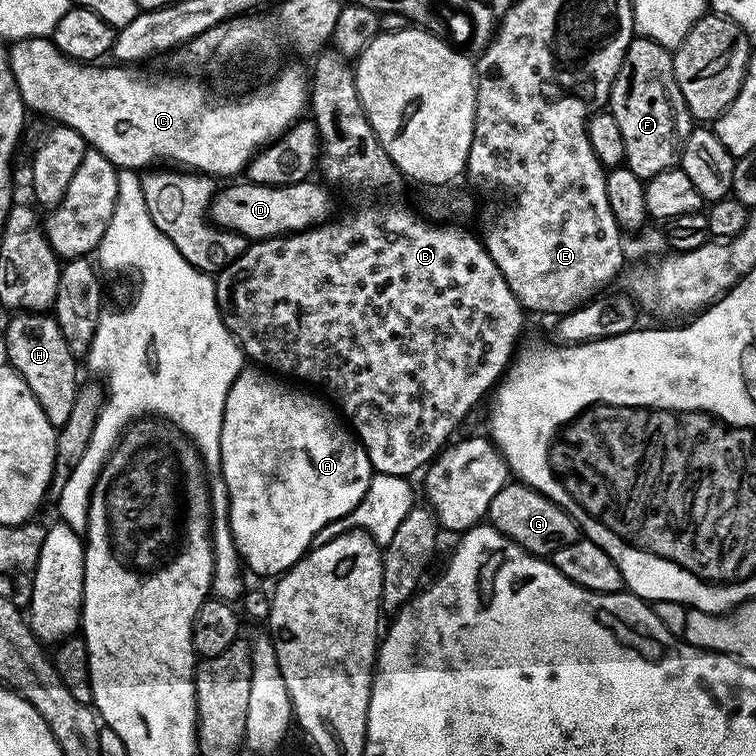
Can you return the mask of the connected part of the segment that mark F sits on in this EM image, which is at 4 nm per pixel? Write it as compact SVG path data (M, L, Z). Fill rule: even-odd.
M634 38L612 83L607 107L618 121L624 143L624 164L647 181L680 163L680 148L690 131L688 107L674 78L672 52L658 42Z

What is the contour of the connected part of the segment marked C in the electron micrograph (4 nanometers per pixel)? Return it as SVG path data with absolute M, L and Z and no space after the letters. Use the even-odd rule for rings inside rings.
M39 36L38 38L26 38L25 40L17 40L8 48L8 65L16 79L16 85L20 91L20 96L24 99L25 109L41 112L44 116L49 116L52 122L65 124L68 128L78 130L78 134L82 134L82 138L88 143L89 149L94 152L106 154L106 158L110 158L110 162L118 170L148 170L159 160L173 160L173 165L179 166L184 170L191 170L197 174L203 174L213 178L221 178L220 176L232 176L228 178L236 178L236 176L247 169L248 164L252 161L252 157L268 144L273 144L279 136L284 135L297 120L305 115L306 109L310 104L310 80L307 75L304 76L296 68L288 68L269 88L264 88L261 92L252 92L249 96L244 96L241 100L215 100L208 93L208 88L204 84L199 84L196 80L183 80L180 76L160 76L157 80L147 80L144 76L131 76L129 69L124 66L111 66L112 68L96 68L95 63L84 62L79 60L70 60L56 49L51 39Z

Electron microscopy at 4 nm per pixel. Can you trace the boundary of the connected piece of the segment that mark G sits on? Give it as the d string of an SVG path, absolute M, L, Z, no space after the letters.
M519 482L504 484L502 490L494 494L486 520L503 536L525 548L531 556L550 558L558 550L562 550L562 546L570 546L582 536L580 527L569 512L562 510L562 506L558 506L538 490Z

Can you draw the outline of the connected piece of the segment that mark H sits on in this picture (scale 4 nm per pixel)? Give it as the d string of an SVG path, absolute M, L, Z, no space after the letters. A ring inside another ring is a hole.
M16 312L13 317L4 332L7 363L22 374L26 386L30 386L30 394L38 398L42 414L46 414L46 418L50 418L50 422L59 430L70 419L70 410L74 406L78 387L78 358L70 354L70 346L66 346L66 338L62 338L62 330L58 330L55 316L48 312Z

